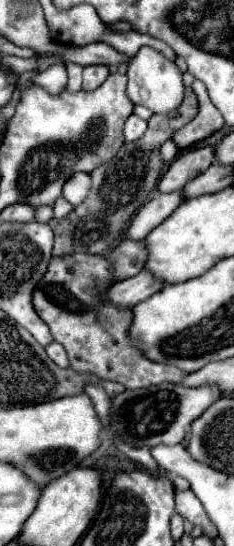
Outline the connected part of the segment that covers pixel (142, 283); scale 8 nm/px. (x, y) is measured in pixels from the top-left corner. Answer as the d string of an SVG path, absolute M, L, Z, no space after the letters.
M143 270L133 278L113 284L107 292L107 300L111 300L115 306L121 308L133 308L135 304L147 300L161 288L163 288L163 280L157 280L155 276L151 276L151 272Z

